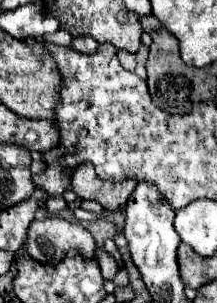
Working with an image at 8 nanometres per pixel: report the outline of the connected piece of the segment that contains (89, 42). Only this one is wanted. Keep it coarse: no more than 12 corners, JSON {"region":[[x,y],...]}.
{"region":[[76,37],[72,49],[86,53],[96,53],[100,43],[90,37]]}

